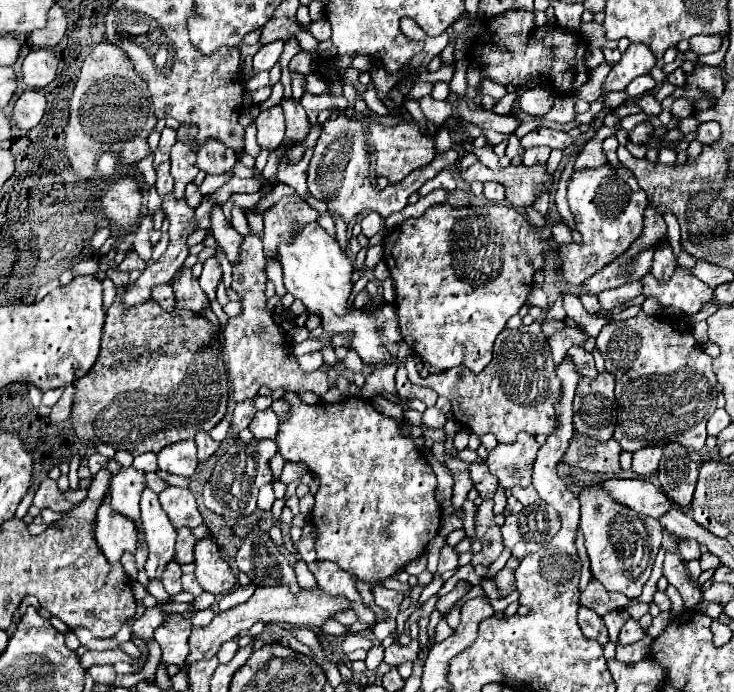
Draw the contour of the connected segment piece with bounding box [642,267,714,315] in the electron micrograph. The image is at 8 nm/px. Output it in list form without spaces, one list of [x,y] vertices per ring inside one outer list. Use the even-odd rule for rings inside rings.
[[[678,267],[670,281],[662,283],[658,281],[652,273],[648,273],[644,279],[644,295],[646,297],[656,297],[664,307],[676,307],[686,315],[694,315],[702,311],[704,303],[714,299],[714,291],[696,279],[692,273],[684,271]]]

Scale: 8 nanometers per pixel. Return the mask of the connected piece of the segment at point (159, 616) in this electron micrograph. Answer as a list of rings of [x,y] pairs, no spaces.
[[[152,607],[152,609],[146,609],[146,613],[134,621],[132,625],[132,637],[138,637],[140,641],[148,643],[154,639],[154,631],[156,631],[156,625],[160,625],[160,621],[164,621],[164,613],[160,611],[160,607]]]

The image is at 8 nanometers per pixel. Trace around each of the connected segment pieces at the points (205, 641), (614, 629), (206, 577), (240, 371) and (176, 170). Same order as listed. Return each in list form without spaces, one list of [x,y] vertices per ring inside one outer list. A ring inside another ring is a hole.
[[[286,585],[278,587],[256,587],[256,593],[244,603],[236,605],[224,613],[214,615],[212,623],[208,627],[194,627],[190,635],[190,655],[186,659],[186,665],[200,661],[200,659],[212,659],[218,649],[234,639],[242,629],[250,629],[256,621],[262,623],[282,623],[282,625],[294,625],[294,627],[322,627],[328,619],[332,619],[336,613],[350,609],[350,601],[346,597],[332,597],[324,593],[322,589],[302,589],[298,595],[294,595]]]
[[[616,609],[616,611],[610,611],[604,615],[604,623],[608,627],[608,635],[610,635],[610,641],[618,641],[618,633],[620,633],[620,627],[630,619],[628,611],[626,609]]]
[[[202,539],[196,545],[196,579],[204,591],[212,595],[226,595],[234,589],[236,577],[230,565],[222,559],[218,545],[210,539]]]
[[[246,235],[242,241],[242,257],[240,263],[234,267],[234,281],[232,289],[242,297],[242,315],[228,321],[224,329],[224,359],[230,375],[230,383],[234,381],[234,399],[240,403],[244,399],[256,397],[260,387],[270,387],[272,391],[284,387],[294,393],[314,391],[316,395],[324,395],[330,389],[328,375],[324,371],[304,373],[300,365],[288,357],[286,353],[286,333],[274,323],[272,313],[266,309],[266,277],[264,277],[264,251],[262,239],[256,235]]]
[[[182,125],[178,129],[178,143],[170,151],[170,163],[172,163],[172,177],[174,177],[174,195],[184,199],[184,189],[188,183],[192,183],[198,175],[196,167],[196,153],[184,145],[184,137],[194,137],[196,127]]]

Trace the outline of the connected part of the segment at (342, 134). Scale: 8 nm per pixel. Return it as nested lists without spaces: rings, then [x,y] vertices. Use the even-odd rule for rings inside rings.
[[[338,115],[334,119],[326,119],[322,135],[314,147],[314,155],[310,159],[310,169],[308,169],[308,189],[310,193],[318,195],[332,213],[344,217],[344,221],[350,221],[352,217],[360,215],[364,209],[376,211],[383,218],[387,218],[390,213],[402,211],[408,205],[408,197],[414,191],[418,191],[428,179],[436,177],[446,167],[454,167],[458,161],[460,161],[460,153],[456,149],[450,149],[446,153],[436,155],[428,163],[428,167],[416,169],[412,175],[408,175],[406,181],[390,185],[382,191],[372,185],[370,151],[368,151],[368,139],[366,139],[364,125],[346,115]],[[320,191],[326,191],[326,193],[320,193]]]

